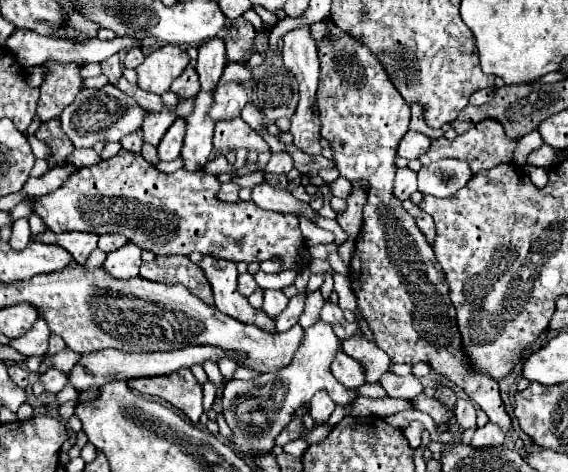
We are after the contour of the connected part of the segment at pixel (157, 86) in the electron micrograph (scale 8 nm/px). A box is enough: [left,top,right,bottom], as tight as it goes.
[135,45,189,95]

